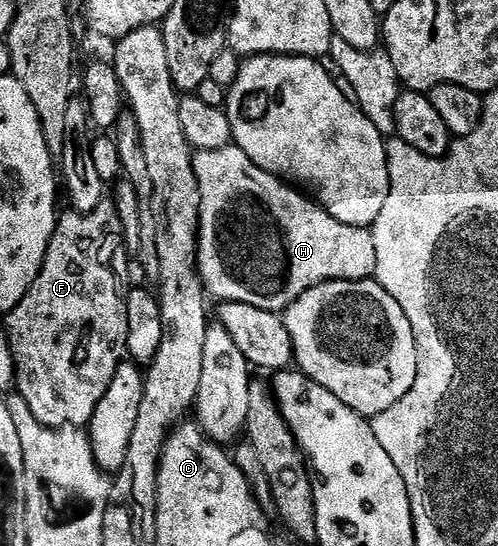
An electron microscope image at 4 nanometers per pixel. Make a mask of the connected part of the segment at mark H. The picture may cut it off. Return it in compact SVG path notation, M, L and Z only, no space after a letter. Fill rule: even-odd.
M235 144L226 145L224 149L217 151L198 150L194 154L195 174L197 183L203 198L199 208L199 276L203 279L203 287L212 298L219 297L220 302L236 301L237 303L249 303L249 307L261 307L270 313L282 314L294 303L305 291L317 287L326 281L366 281L374 278L377 267L377 247L373 247L373 235L370 228L362 229L353 227L349 223L341 223L333 219L324 211L323 206L316 203L310 196L304 195L298 188L292 187L288 182L266 173L245 151L241 151Z

